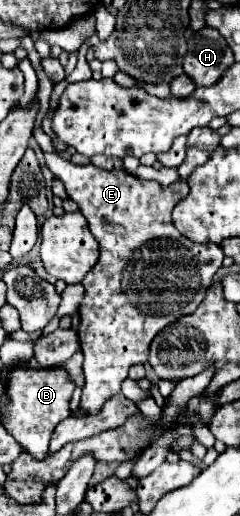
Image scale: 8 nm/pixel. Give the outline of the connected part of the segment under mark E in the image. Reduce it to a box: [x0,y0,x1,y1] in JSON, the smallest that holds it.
[43,152,223,414]

